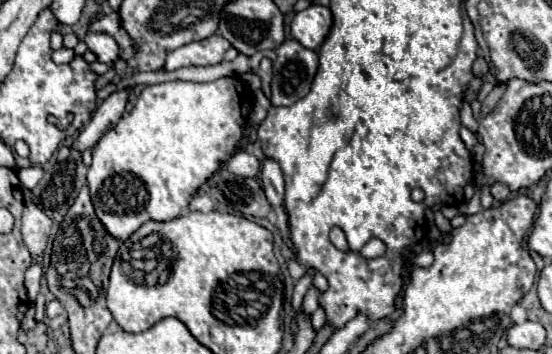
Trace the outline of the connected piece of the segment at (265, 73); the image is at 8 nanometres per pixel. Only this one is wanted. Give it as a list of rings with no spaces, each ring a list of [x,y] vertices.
[[[262,58],[256,74],[262,80],[262,92],[270,98],[270,80],[272,80],[272,62],[270,62],[270,58]]]

